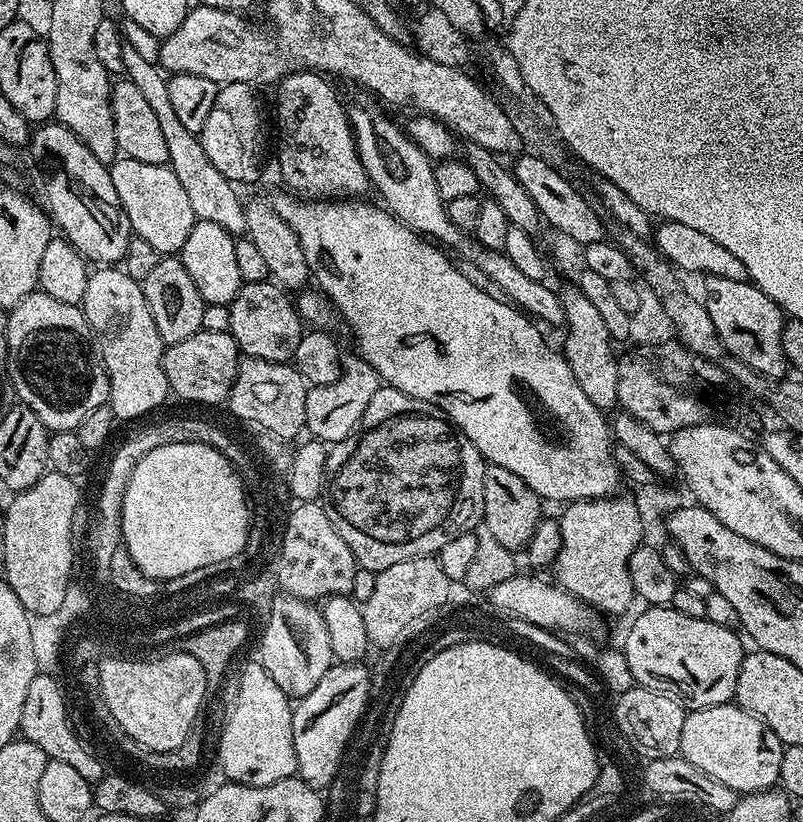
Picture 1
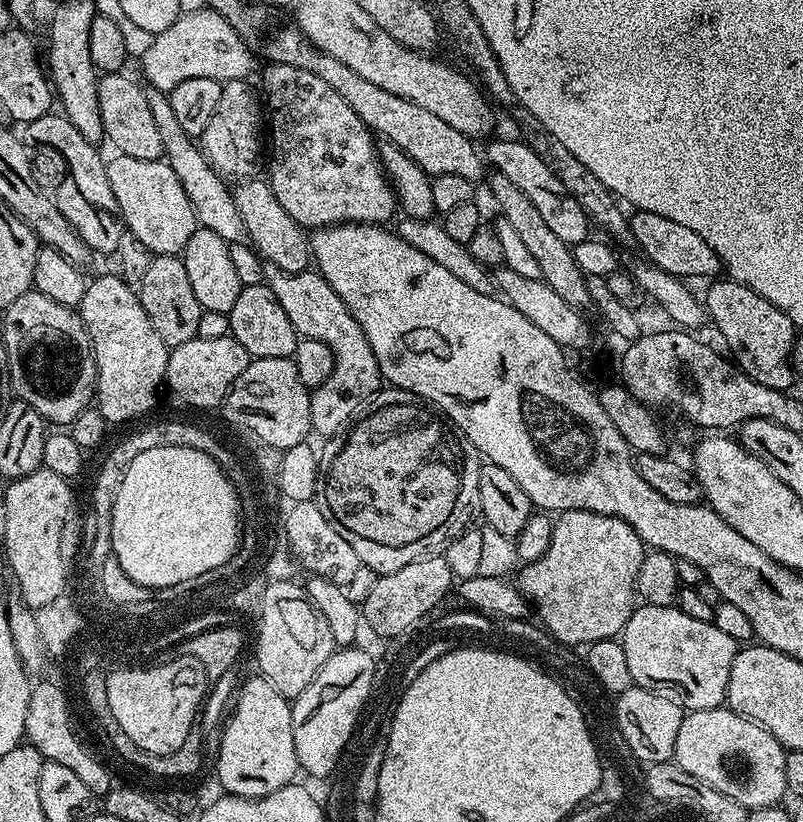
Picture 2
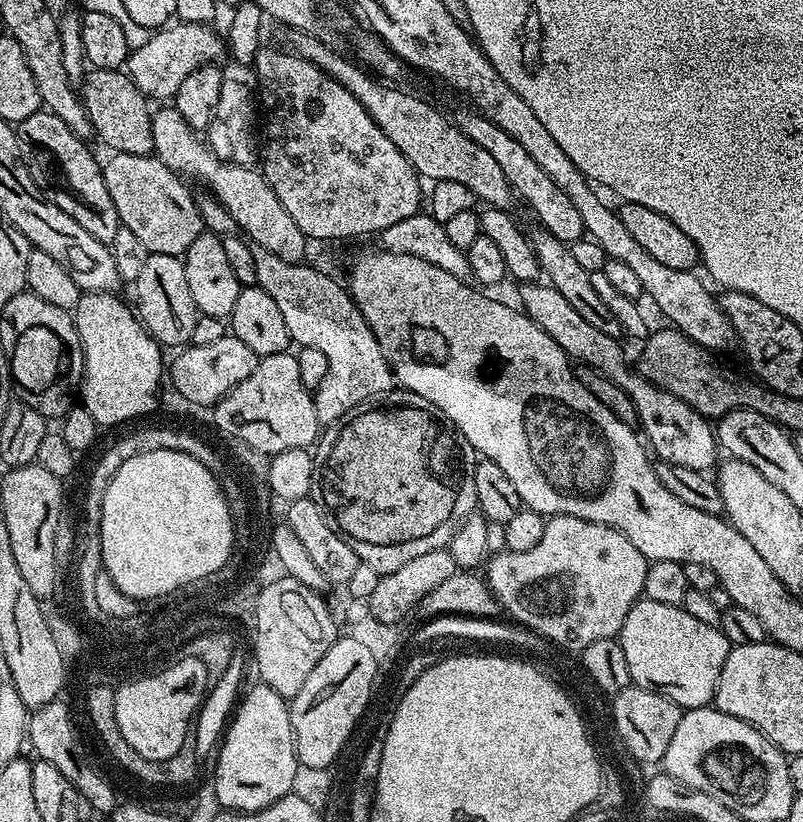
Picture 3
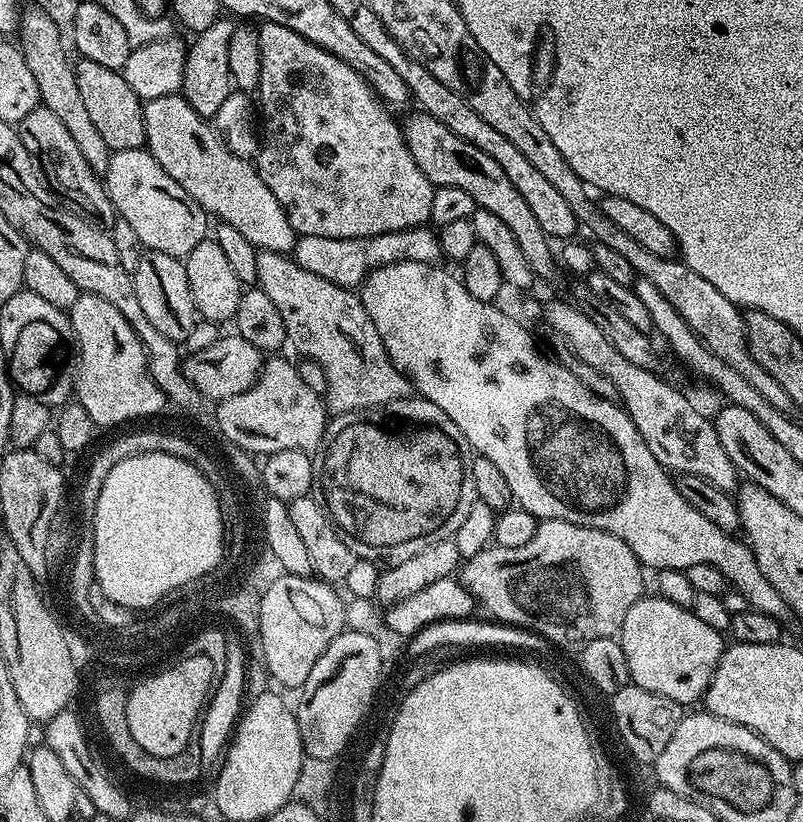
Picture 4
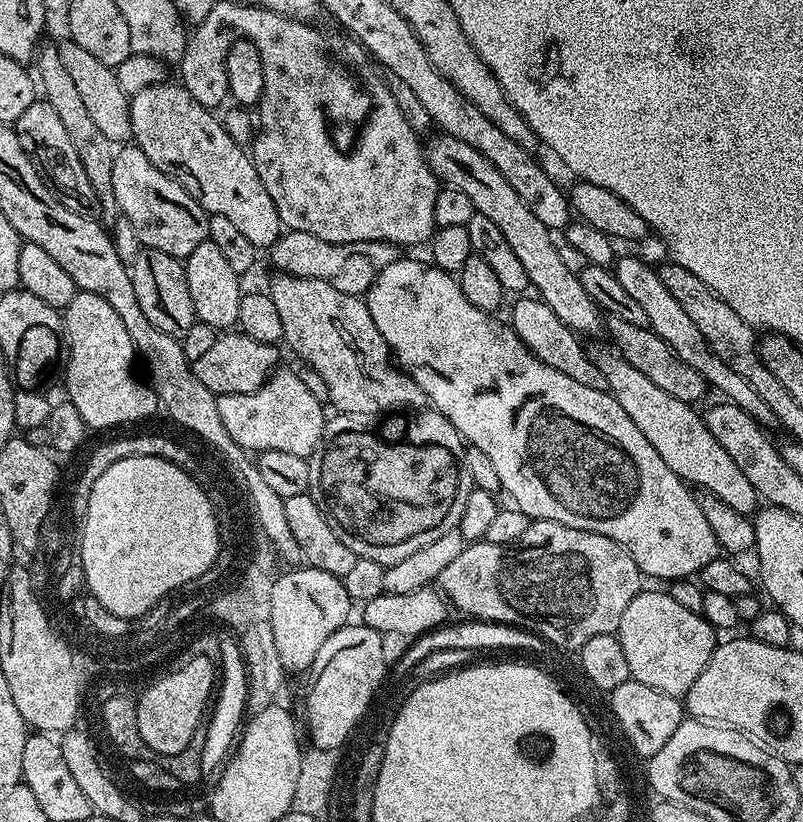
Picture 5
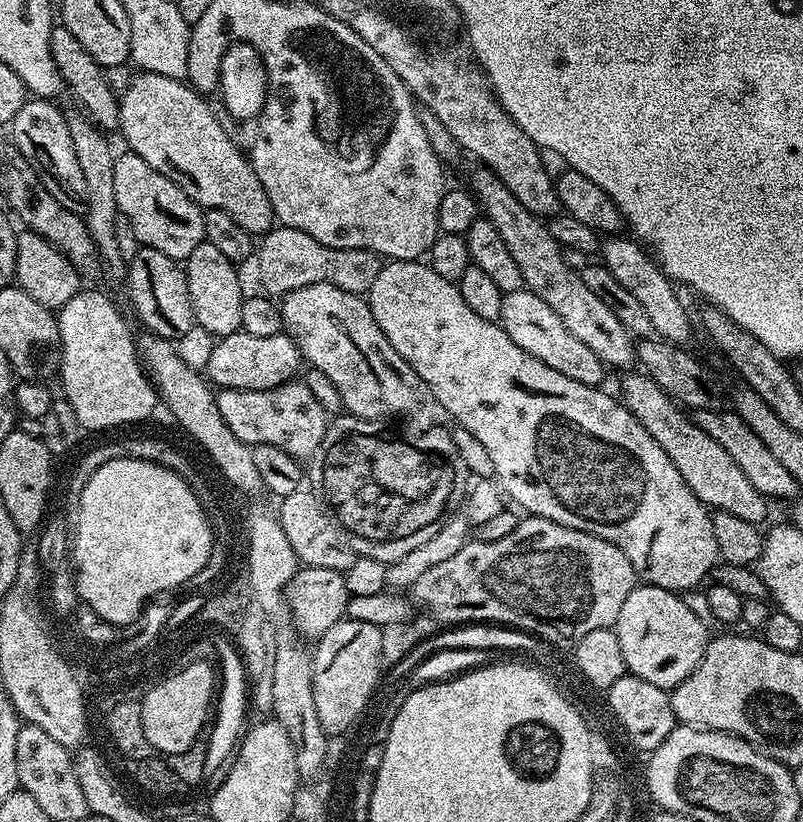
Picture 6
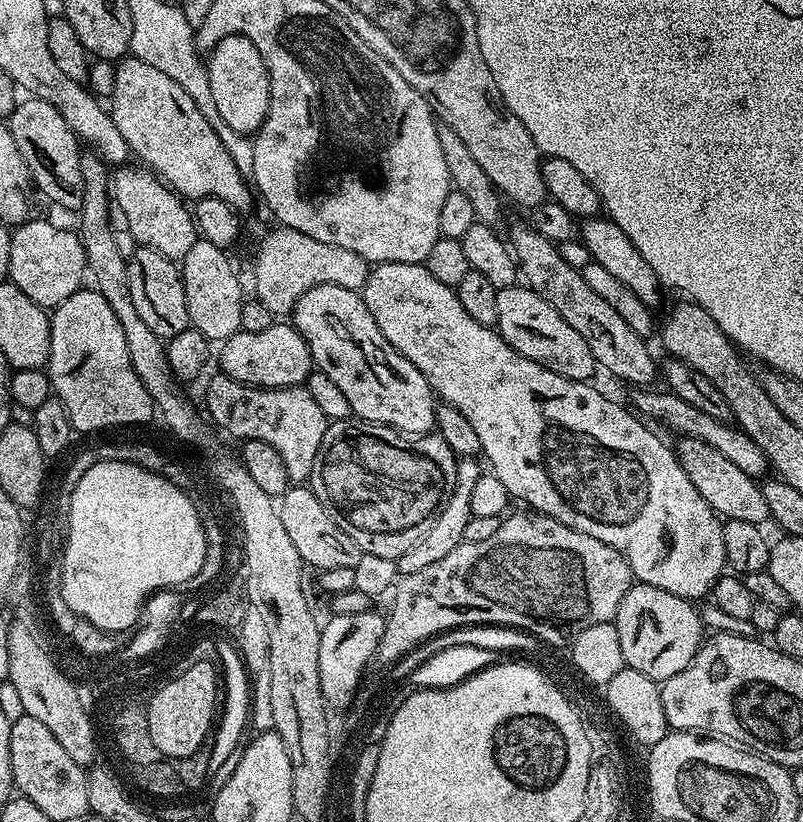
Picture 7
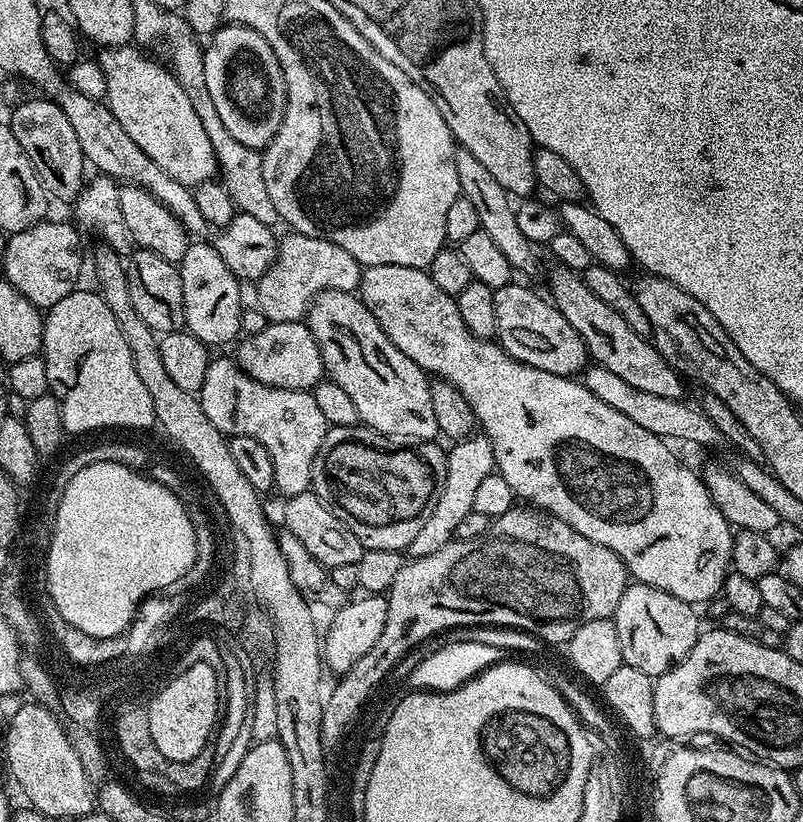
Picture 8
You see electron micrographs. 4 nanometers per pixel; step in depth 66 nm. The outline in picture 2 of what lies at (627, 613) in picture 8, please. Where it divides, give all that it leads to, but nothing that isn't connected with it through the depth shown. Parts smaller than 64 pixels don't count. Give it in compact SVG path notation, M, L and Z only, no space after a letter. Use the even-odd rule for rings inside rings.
M641 603L632 609L632 617L626 622L622 633L622 643L635 687L662 694L662 698L678 702L678 706L688 712L719 708L727 701L730 666L734 666L738 641L722 634L716 624L698 622L698 618L690 618L690 614L686 614L678 606L667 608Z

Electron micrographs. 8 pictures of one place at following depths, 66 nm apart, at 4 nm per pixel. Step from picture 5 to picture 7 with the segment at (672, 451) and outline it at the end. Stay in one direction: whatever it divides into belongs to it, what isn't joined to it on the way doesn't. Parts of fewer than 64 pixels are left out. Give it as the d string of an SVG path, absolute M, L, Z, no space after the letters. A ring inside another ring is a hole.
M686 436L679 442L681 444L675 445L674 451L682 470L686 470L686 478L694 482L694 490L706 498L717 516L725 521L738 519L759 526L764 524L763 520L769 519L766 498L762 498L760 484L753 477L742 474L734 462L729 462L721 452L714 450L714 446L706 446L706 442L700 442L698 438Z

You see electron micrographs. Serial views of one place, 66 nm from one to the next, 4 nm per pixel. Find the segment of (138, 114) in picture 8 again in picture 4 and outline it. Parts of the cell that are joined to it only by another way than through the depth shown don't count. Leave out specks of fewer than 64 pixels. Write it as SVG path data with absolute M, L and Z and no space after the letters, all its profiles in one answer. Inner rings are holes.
M175 94L154 98L144 104L144 143L148 153L198 202L205 212L214 214L217 221L234 226L248 241L262 252L291 253L298 234L290 226L283 206L270 194L263 175L255 163L238 157L221 140L221 135L205 117L199 116L184 100Z

